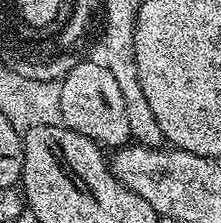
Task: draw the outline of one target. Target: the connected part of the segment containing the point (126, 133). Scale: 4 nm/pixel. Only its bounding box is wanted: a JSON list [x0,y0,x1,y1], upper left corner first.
[60,60,131,149]

